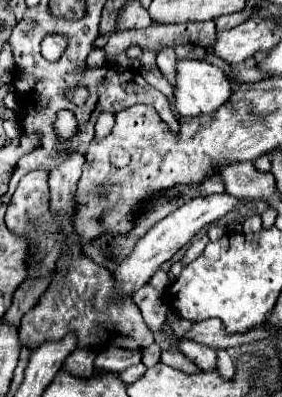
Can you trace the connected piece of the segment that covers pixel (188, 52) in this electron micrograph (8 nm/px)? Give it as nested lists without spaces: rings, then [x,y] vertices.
[[[214,21],[208,23],[176,23],[176,25],[150,25],[146,29],[128,29],[128,31],[116,31],[110,35],[108,43],[102,49],[92,51],[86,57],[86,67],[94,69],[94,67],[102,67],[106,63],[110,63],[116,55],[124,53],[126,47],[130,45],[140,45],[142,49],[150,49],[154,53],[158,53],[164,45],[172,45],[178,59],[202,59],[206,53],[212,53],[212,41],[216,35],[216,25]]]

